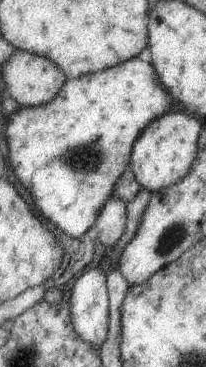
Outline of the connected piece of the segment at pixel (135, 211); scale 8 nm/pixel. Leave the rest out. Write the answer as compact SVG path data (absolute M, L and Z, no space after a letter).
M141 187L140 191L129 202L125 203L127 207L127 224L125 225L122 237L112 246L112 262L106 273L110 273L112 270L118 268L117 263L121 258L121 253L124 251L126 245L128 245L128 242L132 241L132 238L135 236L150 196L151 193Z

